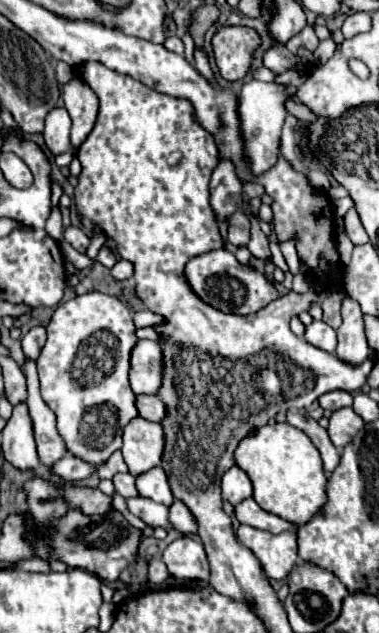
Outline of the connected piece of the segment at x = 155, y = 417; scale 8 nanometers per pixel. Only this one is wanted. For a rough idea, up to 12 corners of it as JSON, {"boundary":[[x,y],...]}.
{"boundary":[[137,396],[137,410],[149,422],[165,418],[157,396]]}

